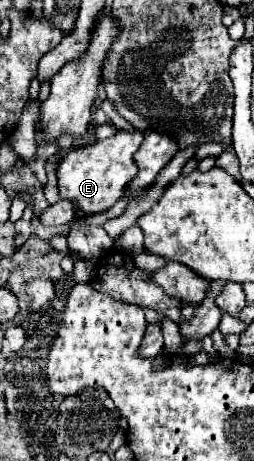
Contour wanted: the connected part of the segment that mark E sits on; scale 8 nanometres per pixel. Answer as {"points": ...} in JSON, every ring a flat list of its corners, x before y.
{"points":[[118,130,118,134,114,138,98,140,94,146,68,152,56,168,60,198,72,202,74,208,82,216,102,214,108,208,112,208,124,196,126,186,136,176,134,152,140,148,142,140,144,140,144,136,142,136,140,130,134,132,134,134]]}

